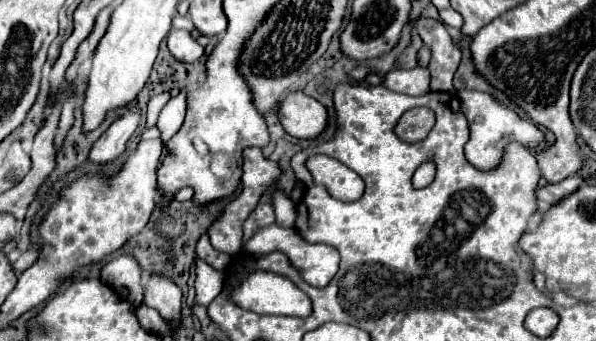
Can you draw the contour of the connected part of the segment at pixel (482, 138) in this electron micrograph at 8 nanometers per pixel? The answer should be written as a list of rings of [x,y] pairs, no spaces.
[[[460,91],[458,99],[462,103],[462,111],[468,117],[470,123],[470,141],[466,143],[466,159],[478,167],[478,169],[492,169],[500,163],[502,149],[510,141],[518,141],[530,151],[536,149],[538,143],[544,141],[542,131],[538,131],[530,121],[522,119],[516,111],[508,109],[502,101],[492,97],[490,93],[484,91]]]

